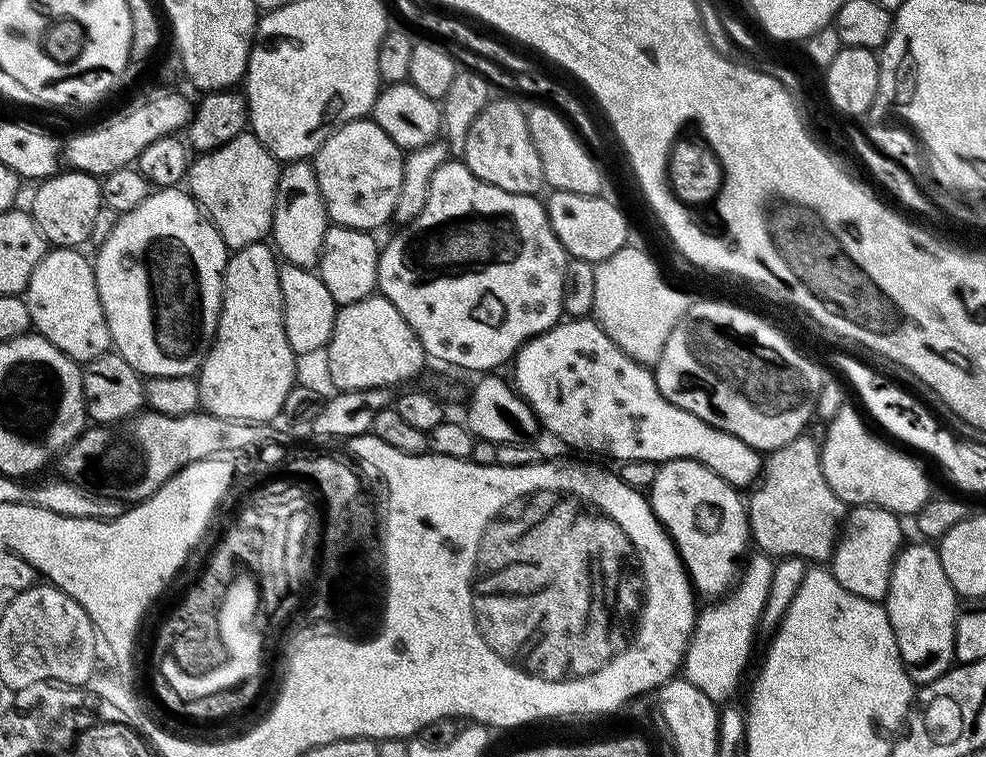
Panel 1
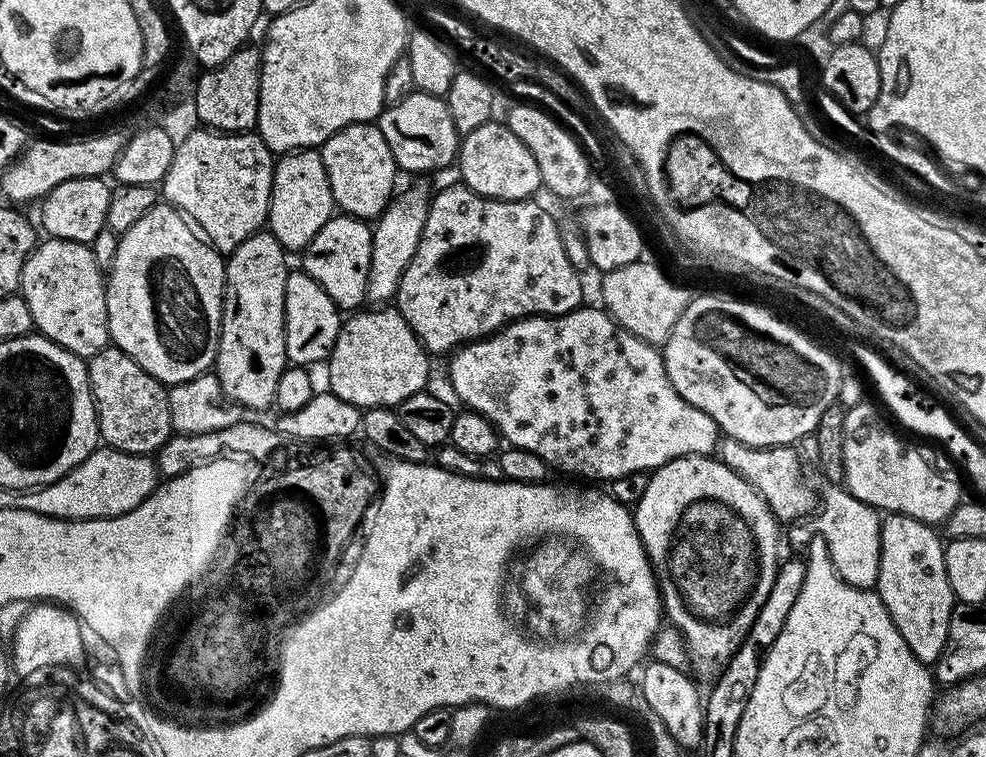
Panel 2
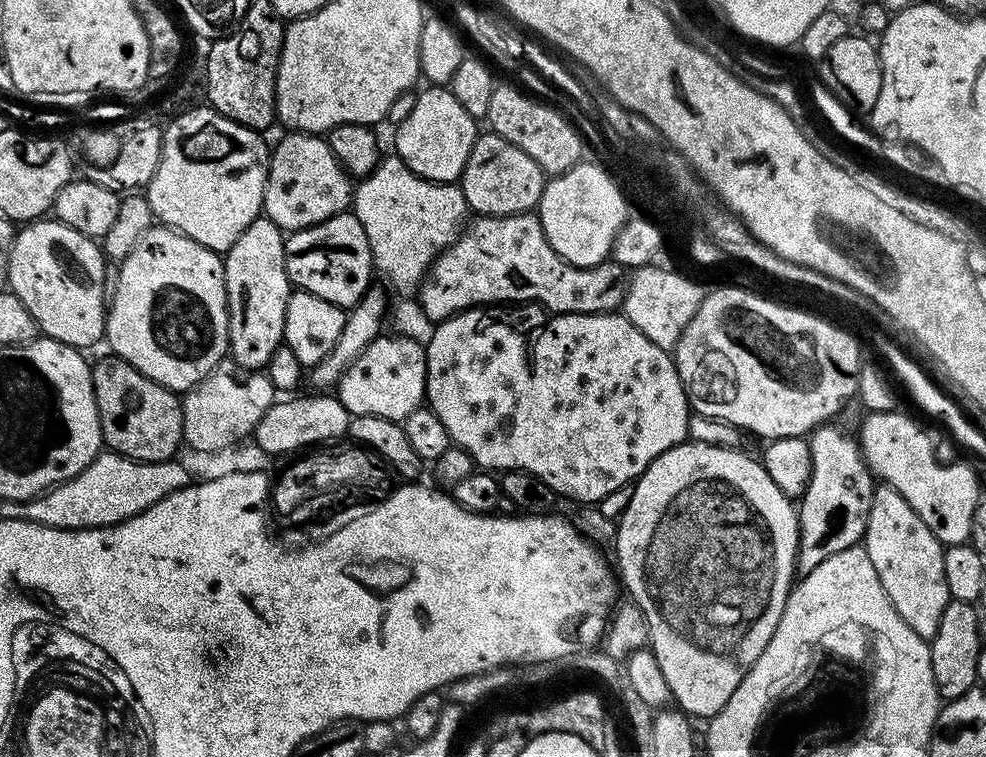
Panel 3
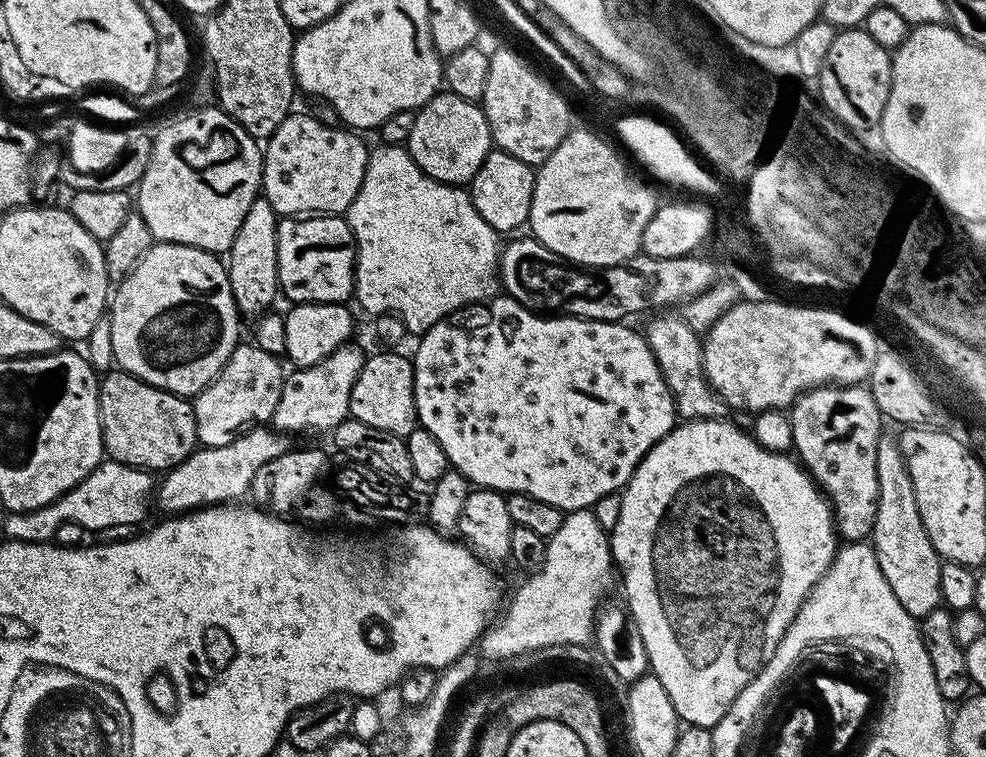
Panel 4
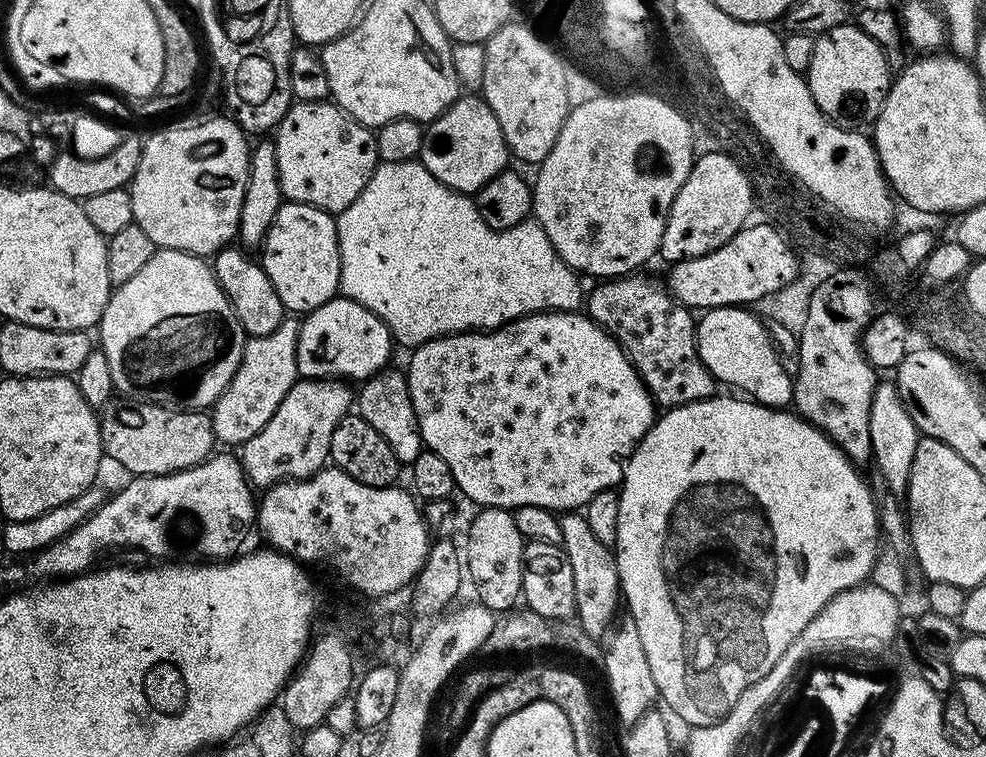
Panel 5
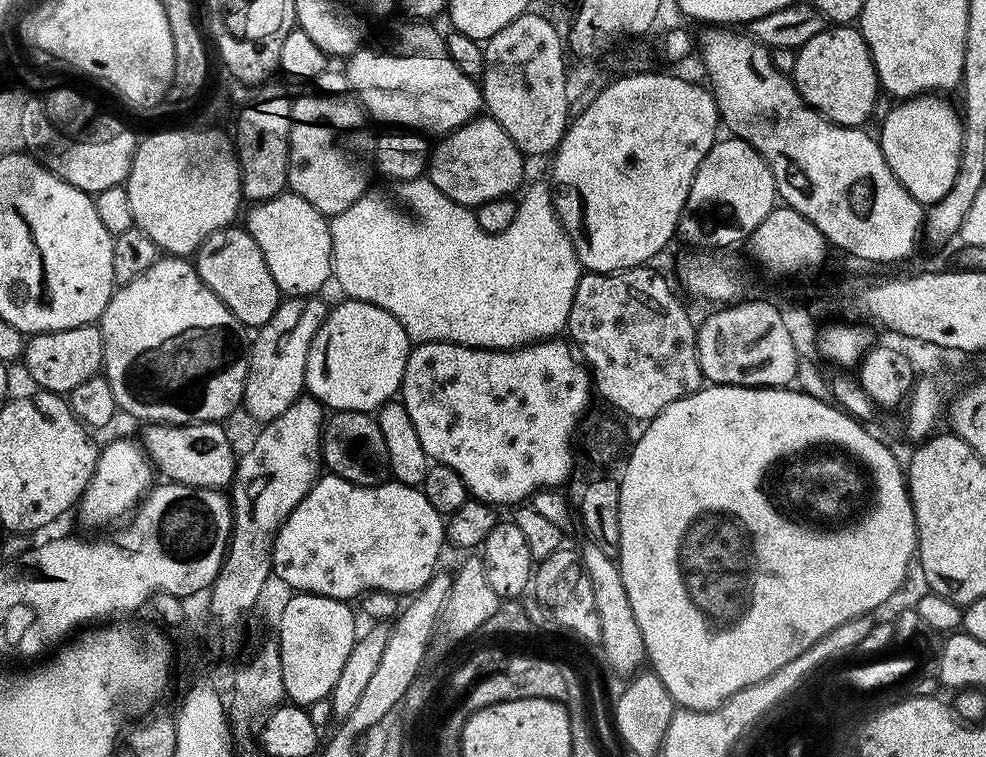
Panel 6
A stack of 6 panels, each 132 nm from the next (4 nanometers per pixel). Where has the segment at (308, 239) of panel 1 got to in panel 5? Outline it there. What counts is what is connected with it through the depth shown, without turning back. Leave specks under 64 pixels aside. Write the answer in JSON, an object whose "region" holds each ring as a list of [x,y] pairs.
{"region":[[[301,100],[293,103],[282,122],[274,129],[274,143],[281,197],[294,204],[309,204],[333,214],[346,210],[346,206],[350,206],[350,202],[362,194],[378,163],[373,129],[365,128],[335,102],[328,100]]]}

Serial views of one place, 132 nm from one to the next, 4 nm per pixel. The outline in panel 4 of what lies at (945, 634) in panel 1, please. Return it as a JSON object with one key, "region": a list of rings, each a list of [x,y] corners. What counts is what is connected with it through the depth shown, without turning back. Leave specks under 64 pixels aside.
{"region":[[[888,434],[881,435],[878,442],[878,518],[874,518],[870,543],[886,582],[890,582],[890,590],[902,602],[906,614],[922,618],[930,610],[941,607],[938,574],[942,561],[930,542],[930,534],[926,534],[922,514],[918,514],[914,482],[904,452]]]}

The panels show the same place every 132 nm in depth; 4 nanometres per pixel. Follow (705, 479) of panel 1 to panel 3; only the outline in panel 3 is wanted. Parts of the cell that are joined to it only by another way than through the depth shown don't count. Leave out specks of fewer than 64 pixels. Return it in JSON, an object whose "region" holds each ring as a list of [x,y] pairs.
{"region":[[[685,442],[676,448],[666,450],[656,461],[649,466],[635,481],[630,506],[622,513],[616,524],[616,564],[619,579],[628,587],[627,594],[632,603],[640,608],[648,623],[648,644],[650,651],[658,658],[658,666],[662,666],[662,674],[672,691],[672,700],[677,704],[679,711],[689,717],[704,716],[711,718],[719,714],[722,706],[730,702],[730,694],[738,690],[742,678],[758,662],[762,650],[770,642],[778,622],[782,618],[782,610],[786,606],[786,598],[792,592],[792,585],[797,579],[796,551],[800,545],[800,518],[795,503],[778,486],[774,486],[774,478],[766,474],[763,463],[759,459],[751,460],[740,448],[723,448]]]}

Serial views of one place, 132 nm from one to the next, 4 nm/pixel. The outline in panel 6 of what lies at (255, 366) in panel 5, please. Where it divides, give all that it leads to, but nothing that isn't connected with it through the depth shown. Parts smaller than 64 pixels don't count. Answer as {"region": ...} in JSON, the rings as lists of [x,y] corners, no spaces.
{"region":[[[284,298],[274,310],[270,322],[255,333],[248,357],[248,376],[244,380],[243,411],[248,411],[259,422],[278,418],[305,391],[304,371],[314,334],[322,326],[330,311],[320,298]]]}

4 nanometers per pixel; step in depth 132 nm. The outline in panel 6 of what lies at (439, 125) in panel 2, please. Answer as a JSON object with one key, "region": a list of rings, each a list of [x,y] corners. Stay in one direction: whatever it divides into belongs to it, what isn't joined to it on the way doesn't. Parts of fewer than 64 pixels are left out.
{"region":[[[481,114],[470,122],[466,122],[461,128],[455,128],[453,132],[447,133],[441,140],[444,141],[437,148],[435,145],[431,149],[426,176],[427,179],[434,182],[434,186],[438,186],[438,190],[442,190],[442,194],[446,194],[446,198],[459,204],[475,206],[490,202],[494,198],[512,196],[515,188],[520,183],[522,183],[521,185],[525,183],[524,163],[526,163],[526,157],[524,153],[518,150],[518,146],[510,138],[510,134],[506,134],[506,130],[502,130],[502,126],[498,126],[498,122],[491,116]]]}

